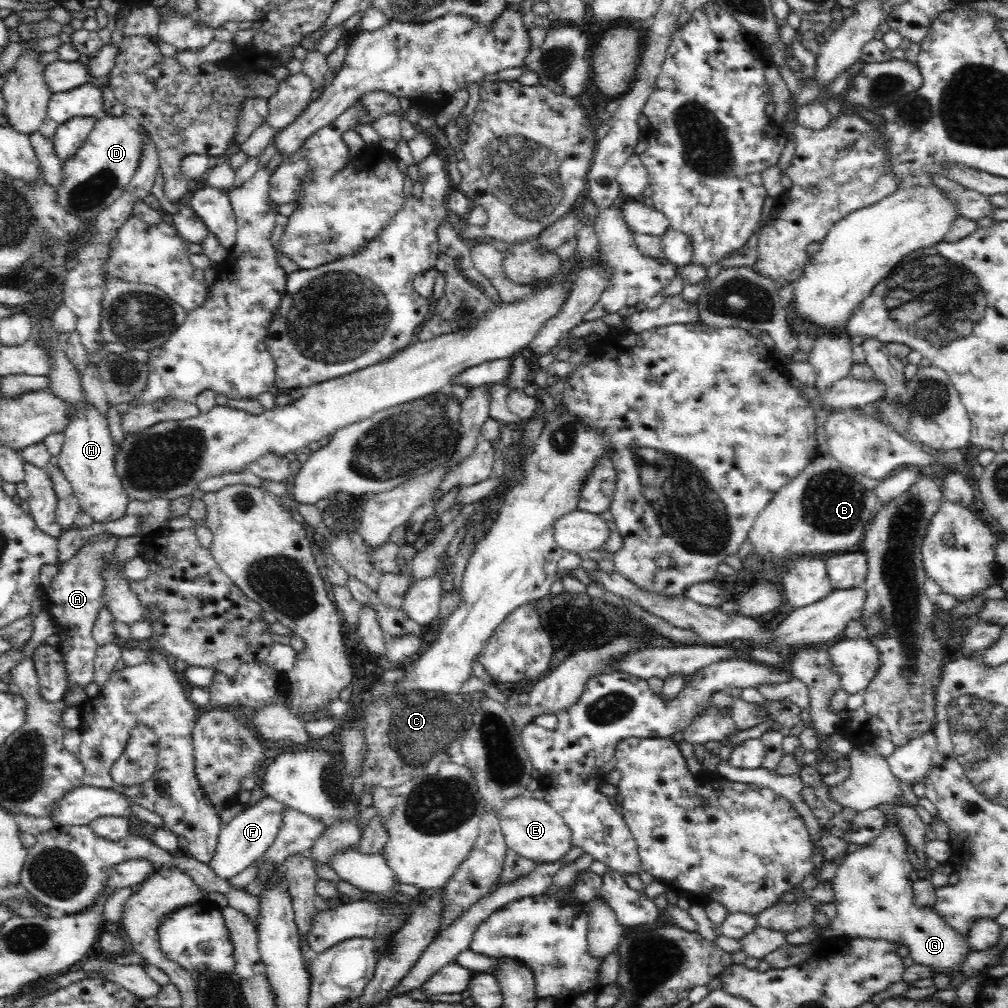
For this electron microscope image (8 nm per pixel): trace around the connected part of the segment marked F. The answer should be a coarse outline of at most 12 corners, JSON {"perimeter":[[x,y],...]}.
{"perimeter":[[266,795],[219,831],[209,868],[230,879],[270,849],[286,804]]}

